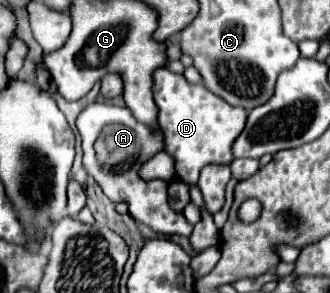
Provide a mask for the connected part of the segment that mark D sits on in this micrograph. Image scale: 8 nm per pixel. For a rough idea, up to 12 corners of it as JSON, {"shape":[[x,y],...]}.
{"shape":[[168,68],[154,72],[180,180],[234,160],[248,112]]}

